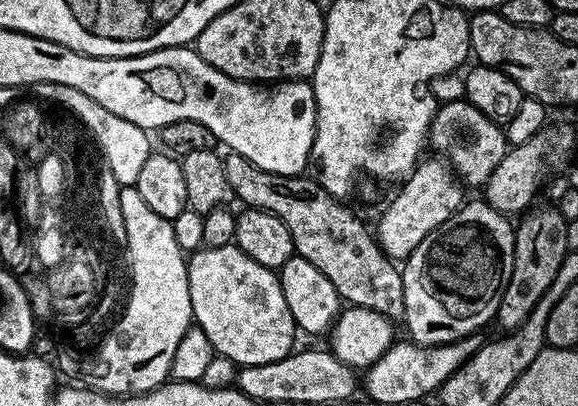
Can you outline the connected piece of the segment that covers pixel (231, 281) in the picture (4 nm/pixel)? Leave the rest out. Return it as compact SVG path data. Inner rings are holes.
M234 243L220 248L202 247L198 252L190 253L187 281L194 323L204 332L218 355L231 359L237 366L253 367L285 359L293 352L297 329L293 314L289 314L285 294L281 294L278 275L272 269L253 262L253 258L235 247Z

